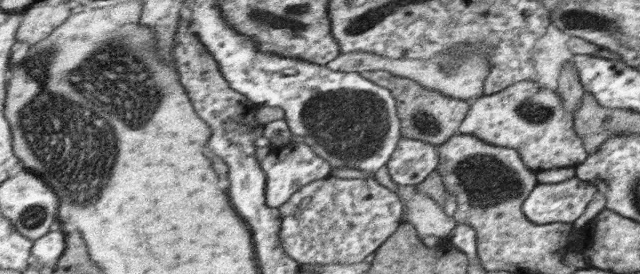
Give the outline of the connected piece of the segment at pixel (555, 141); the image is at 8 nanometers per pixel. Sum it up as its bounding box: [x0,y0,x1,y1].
[455,82,589,171]

